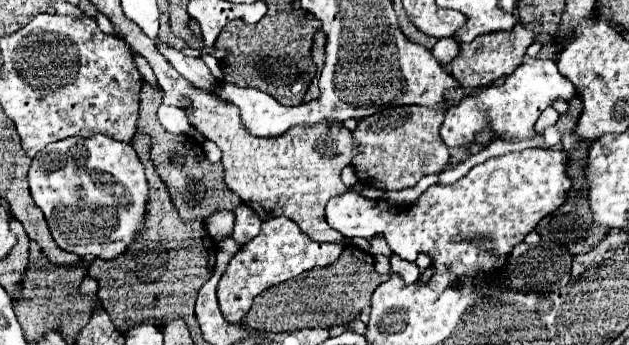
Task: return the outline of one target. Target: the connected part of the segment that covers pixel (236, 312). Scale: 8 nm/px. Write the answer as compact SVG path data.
M286 216L264 220L262 230L256 238L252 238L248 244L244 244L228 262L220 282L218 282L218 302L222 308L222 314L228 322L244 326L244 316L248 314L248 308L252 306L252 300L256 294L268 290L270 286L276 286L278 282L297 277L298 274L312 270L314 266L326 266L332 264L342 252L346 244L328 244L328 242L314 242L308 238L300 226Z

